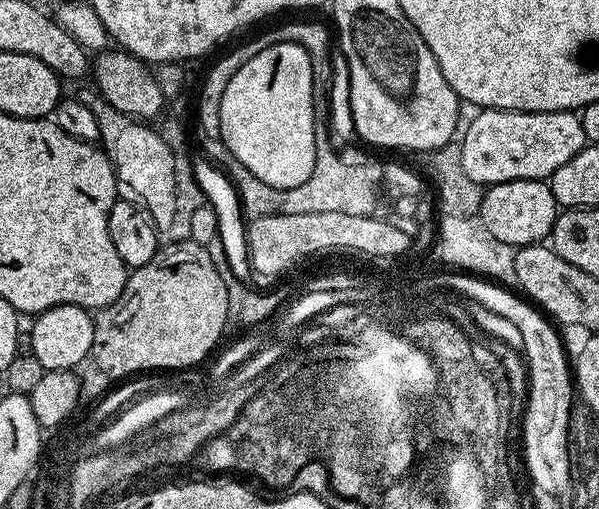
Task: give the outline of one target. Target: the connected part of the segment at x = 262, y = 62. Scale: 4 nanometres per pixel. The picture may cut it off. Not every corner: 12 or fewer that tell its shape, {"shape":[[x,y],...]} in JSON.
{"shape":[[255,54],[222,94],[220,139],[254,178],[316,161],[312,63]]}

